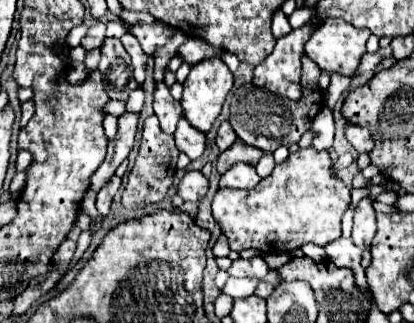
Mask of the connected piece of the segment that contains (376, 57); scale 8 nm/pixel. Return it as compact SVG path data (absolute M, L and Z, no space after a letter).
M390 46L388 48L380 48L378 52L374 52L374 54L364 54L362 56L362 64L358 66L358 74L364 74L364 72L372 72L372 68L384 58L384 56L390 56L392 52L390 52Z

